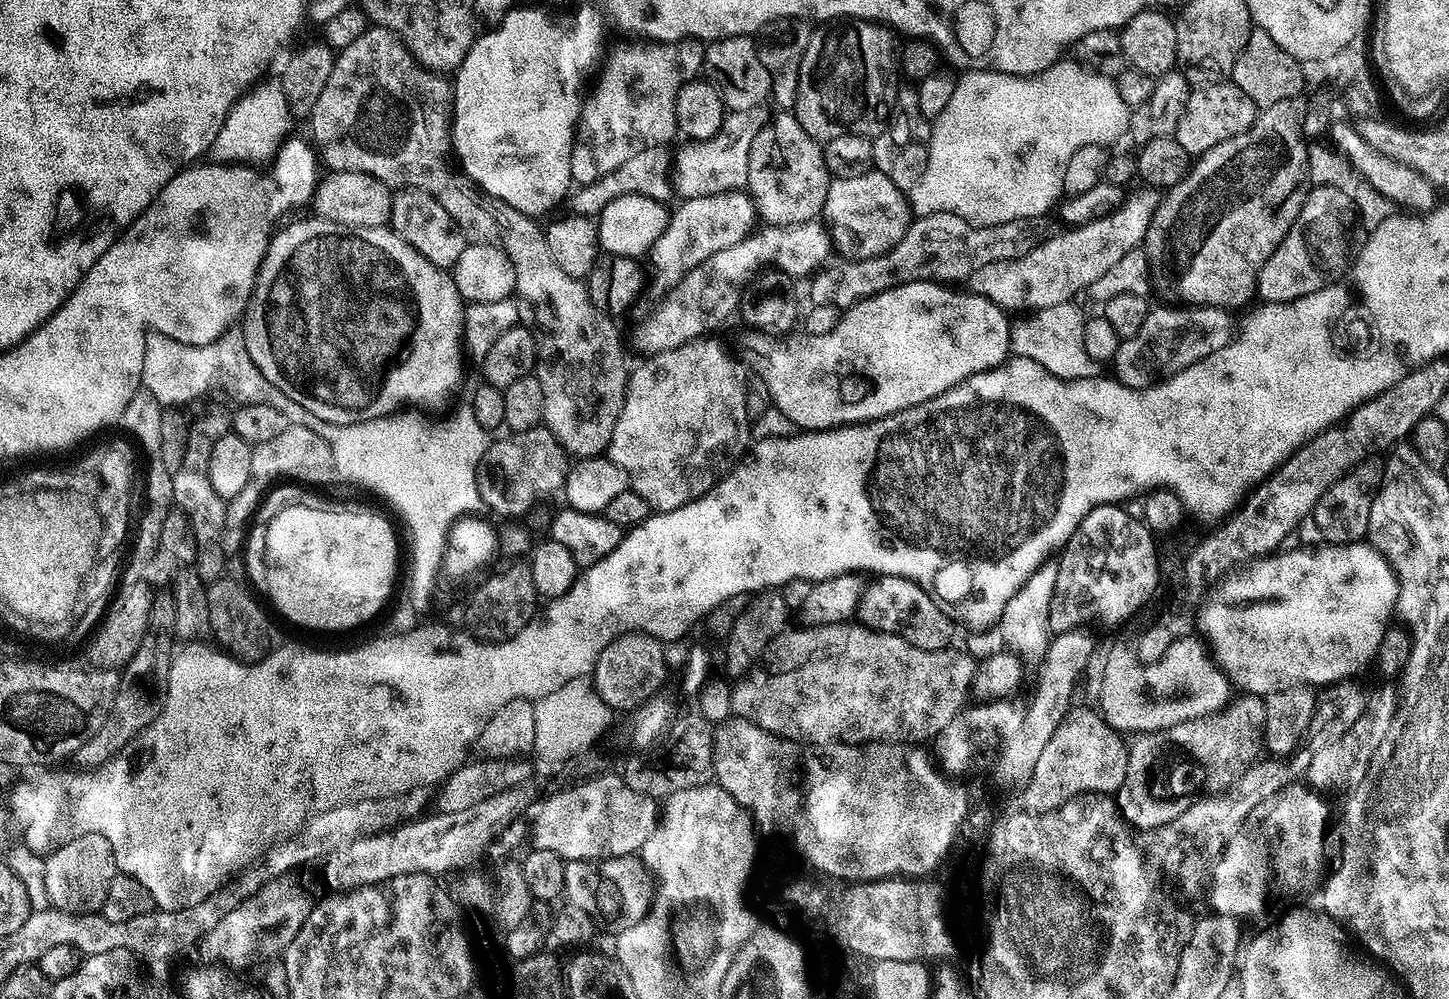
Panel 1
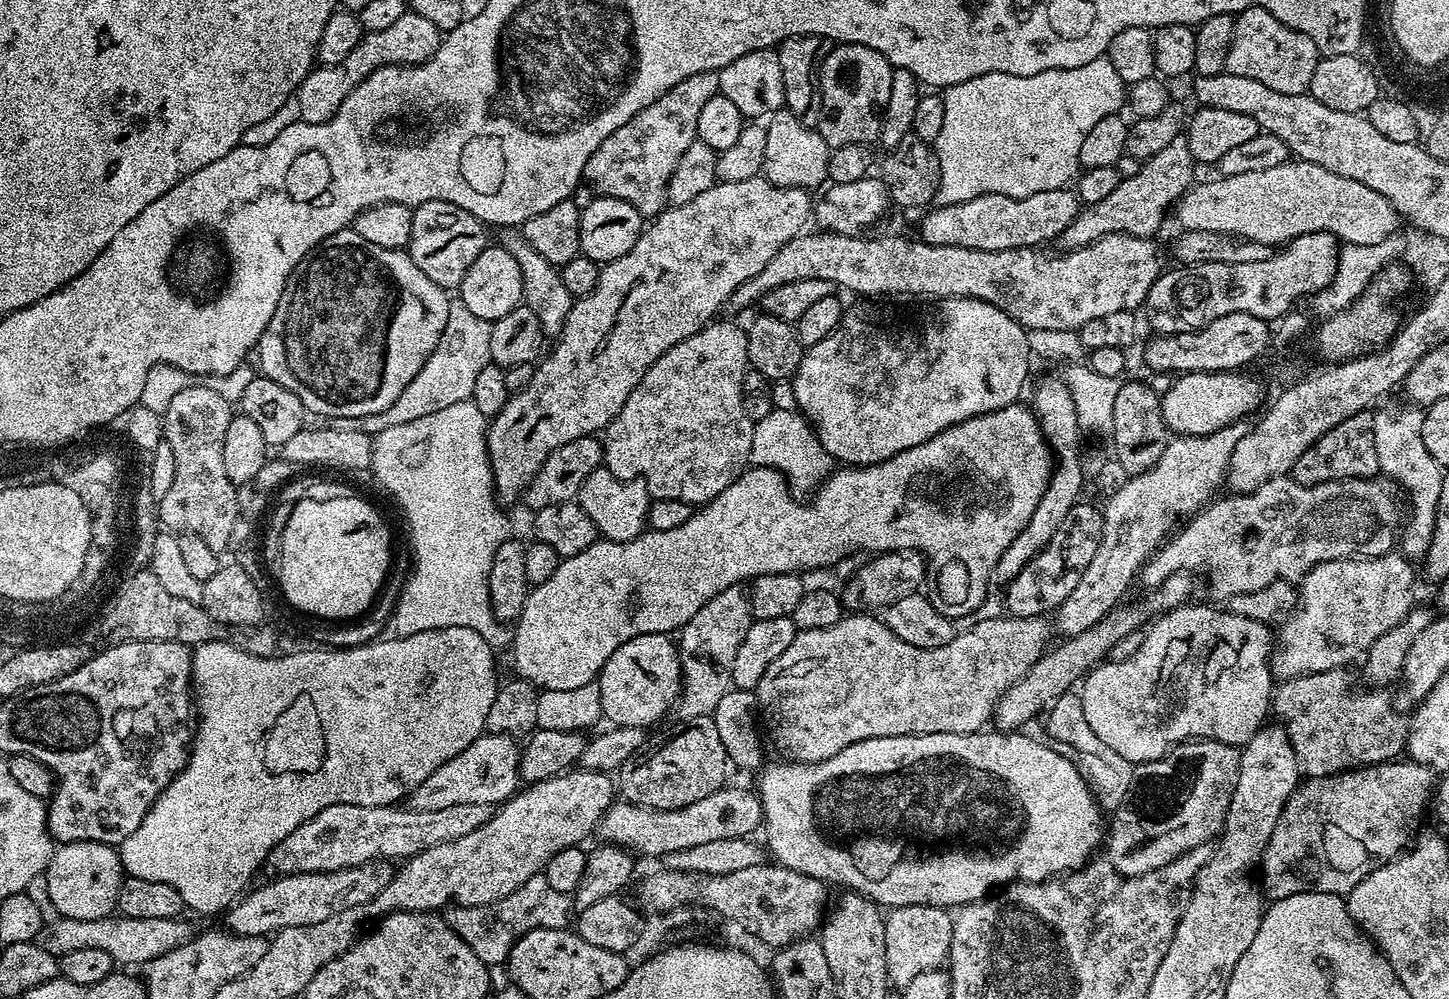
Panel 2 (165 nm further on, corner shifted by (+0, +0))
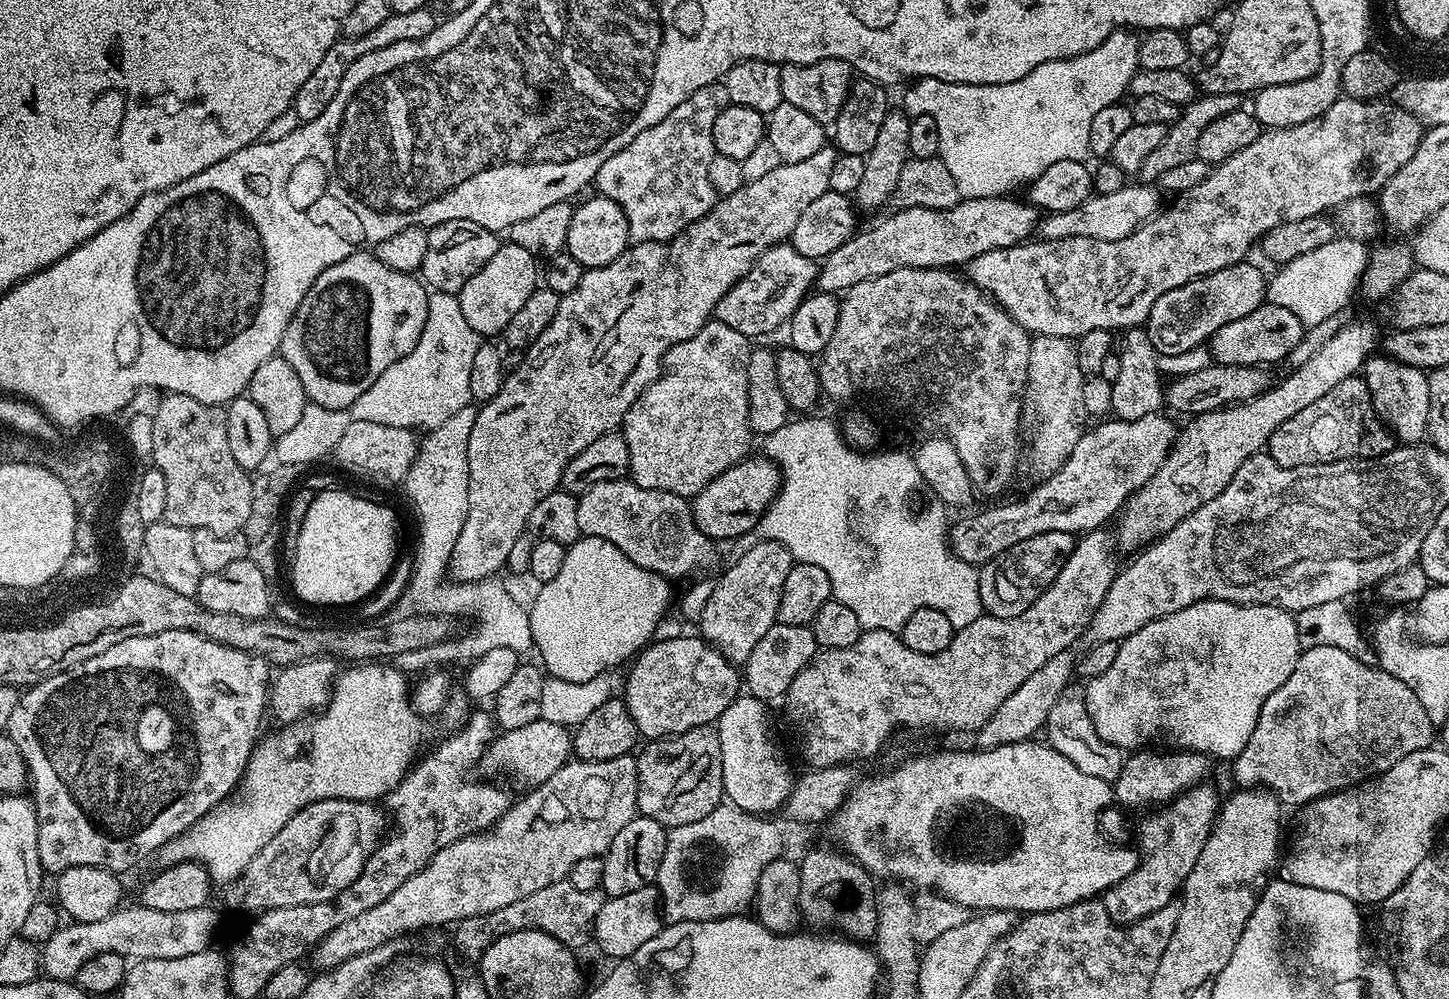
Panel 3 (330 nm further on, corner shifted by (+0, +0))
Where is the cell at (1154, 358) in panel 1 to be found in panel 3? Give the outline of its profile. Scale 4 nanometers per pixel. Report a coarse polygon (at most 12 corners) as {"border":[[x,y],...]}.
{"border":[[1265,302],[1210,341],[1217,364],[1287,361],[1304,324]]}

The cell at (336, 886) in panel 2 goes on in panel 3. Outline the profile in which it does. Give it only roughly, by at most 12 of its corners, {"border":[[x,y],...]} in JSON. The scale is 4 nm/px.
{"border":[[121,906],[65,923],[40,948],[49,980],[94,954],[129,961],[207,952],[212,906],[166,914]]}

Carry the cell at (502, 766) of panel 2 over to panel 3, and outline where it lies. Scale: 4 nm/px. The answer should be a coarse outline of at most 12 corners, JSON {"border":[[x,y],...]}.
{"border":[[555,720],[501,731],[483,775],[531,790],[569,763],[573,733]]}

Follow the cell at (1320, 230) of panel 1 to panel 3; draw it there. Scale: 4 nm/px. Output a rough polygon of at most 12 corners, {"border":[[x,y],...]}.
{"border":[[1248,263],[1194,278],[1154,302],[1156,353],[1201,347],[1254,314],[1266,276]]}

